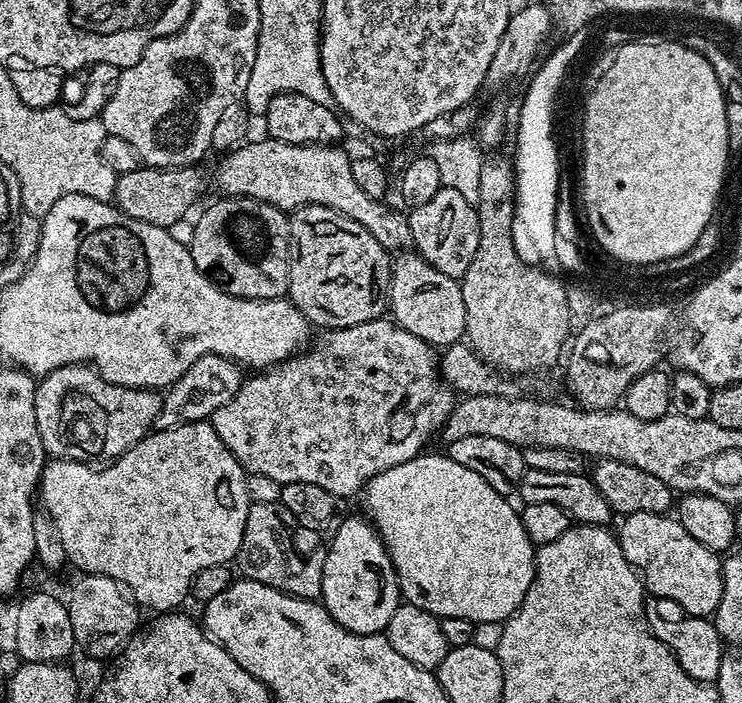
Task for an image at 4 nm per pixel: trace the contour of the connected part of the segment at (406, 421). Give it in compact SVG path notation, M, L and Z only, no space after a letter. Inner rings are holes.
M391 318L362 322L358 326L349 328L324 330L319 335L320 337L316 341L314 341L315 339L311 341L312 348L305 347L289 356L287 360L282 360L259 374L252 374L249 380L247 377L241 383L238 394L234 394L234 398L230 398L230 402L226 402L226 406L218 406L218 410L214 410L214 414L210 417L210 423L214 426L218 438L222 438L222 442L226 442L226 450L230 450L230 454L234 454L234 458L238 458L245 473L266 474L266 478L274 478L274 482L278 482L282 486L290 482L311 482L314 486L322 486L322 490L330 490L330 494L347 498L347 496L354 495L355 492L357 495L364 485L378 474L421 455L427 449L424 447L427 446L432 432L439 433L443 429L444 423L447 422L448 416L456 407L458 400L438 367L437 349Z

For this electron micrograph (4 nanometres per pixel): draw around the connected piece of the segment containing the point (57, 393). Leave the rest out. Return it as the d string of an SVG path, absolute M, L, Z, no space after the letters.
M67 364L39 377L34 398L38 434L49 457L111 462L153 431L162 396L150 388L127 388L103 380L91 367Z

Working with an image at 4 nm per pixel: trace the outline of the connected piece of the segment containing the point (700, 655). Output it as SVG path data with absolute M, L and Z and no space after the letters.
M649 595L645 599L644 609L646 610L646 622L650 626L653 636L658 637L674 653L678 658L678 666L682 666L682 670L686 670L686 674L690 674L690 678L695 680L701 682L716 681L718 666L722 666L722 658L726 654L726 645L720 639L715 623L711 619L690 614L686 610L682 610L682 606L678 606L678 602L661 596Z

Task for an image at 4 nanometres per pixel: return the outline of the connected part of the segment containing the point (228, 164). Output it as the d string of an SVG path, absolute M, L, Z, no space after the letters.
M263 138L258 142L246 142L227 153L218 168L218 186L223 195L254 197L258 201L266 201L275 208L285 212L293 212L302 205L326 205L336 212L343 213L348 218L354 218L360 226L374 234L378 242L389 250L408 250L413 247L410 234L410 222L407 215L390 205L382 203L381 199L367 195L354 179L352 160L350 156L337 145L327 144L294 144L282 143L271 138Z

